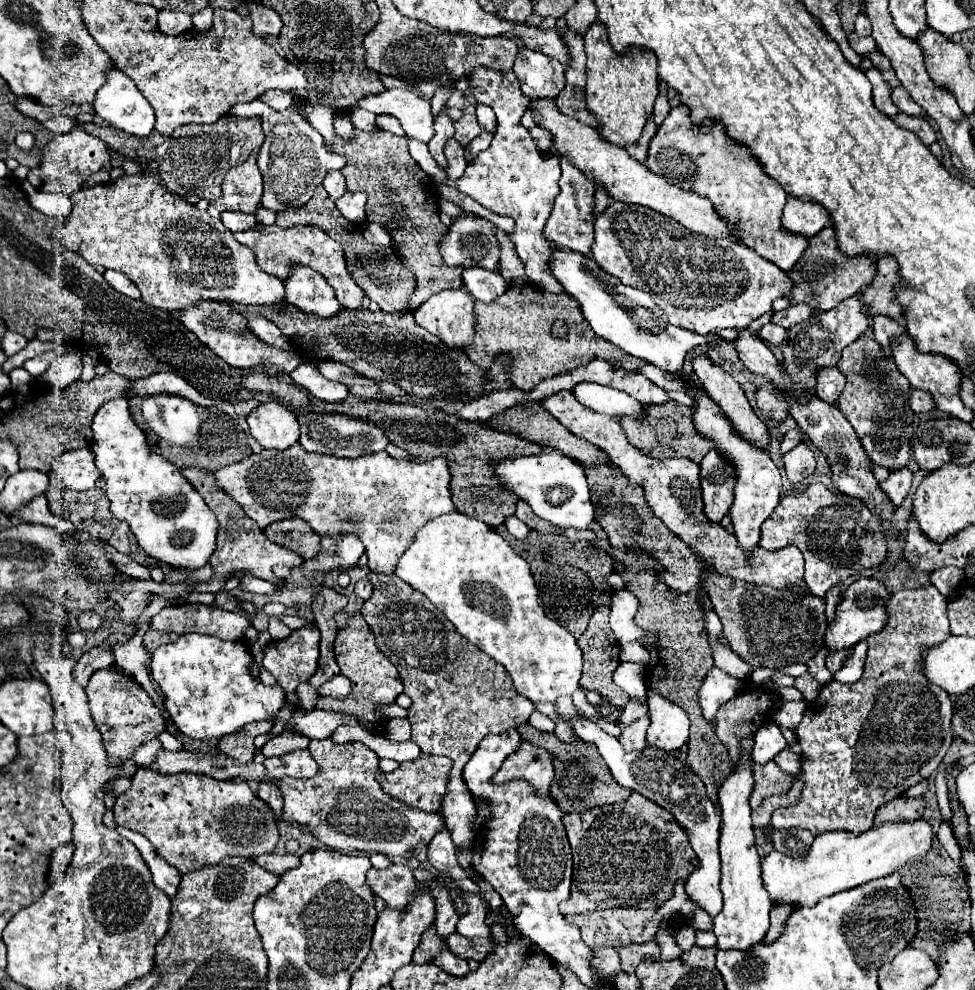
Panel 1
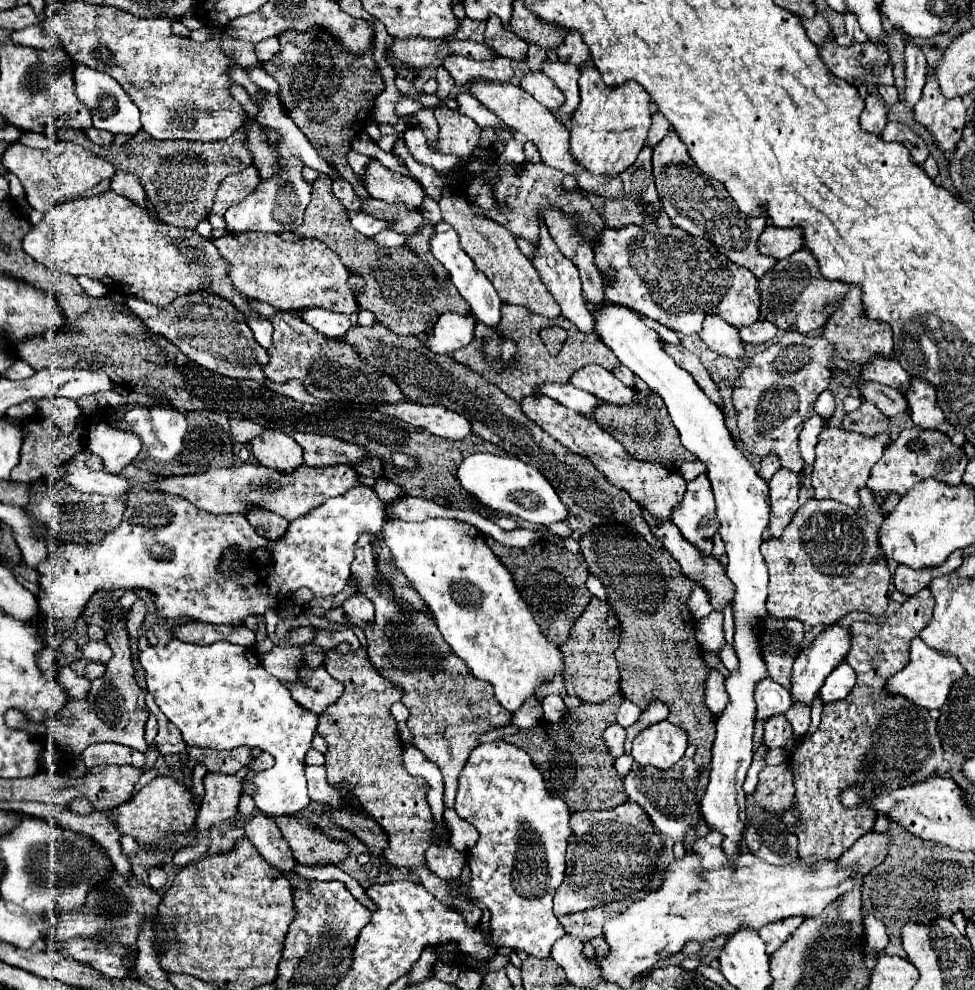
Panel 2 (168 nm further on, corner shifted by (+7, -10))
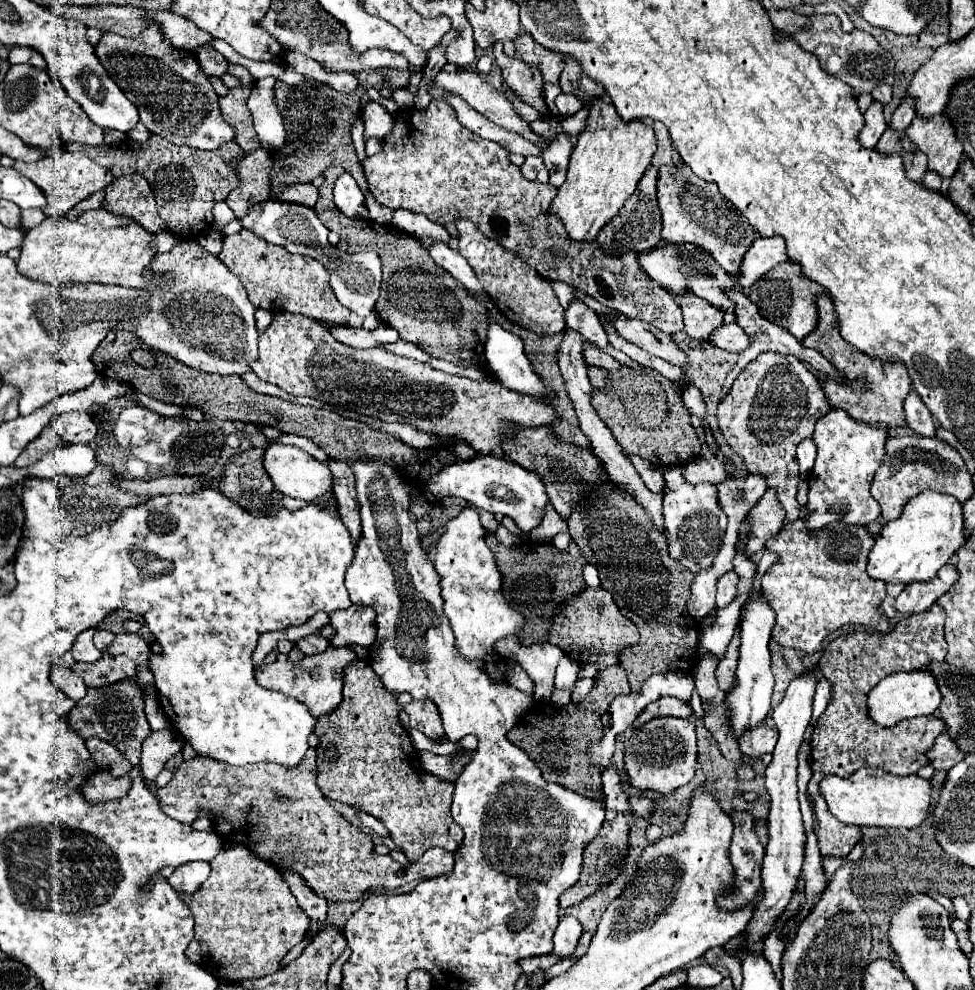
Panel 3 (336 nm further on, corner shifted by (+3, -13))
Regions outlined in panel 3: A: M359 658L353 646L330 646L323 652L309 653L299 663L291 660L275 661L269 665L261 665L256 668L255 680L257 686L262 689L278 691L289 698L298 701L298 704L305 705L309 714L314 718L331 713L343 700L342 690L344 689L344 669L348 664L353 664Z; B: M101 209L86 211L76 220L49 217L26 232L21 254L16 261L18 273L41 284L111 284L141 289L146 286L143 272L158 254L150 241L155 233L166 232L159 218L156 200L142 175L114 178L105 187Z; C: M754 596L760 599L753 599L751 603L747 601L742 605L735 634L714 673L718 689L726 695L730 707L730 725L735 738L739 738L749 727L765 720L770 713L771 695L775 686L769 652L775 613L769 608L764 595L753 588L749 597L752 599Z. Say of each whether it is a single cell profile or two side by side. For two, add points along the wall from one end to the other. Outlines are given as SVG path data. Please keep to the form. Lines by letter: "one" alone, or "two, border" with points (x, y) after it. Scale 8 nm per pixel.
A: one
B: two, border (102, 208), (120, 216), (126, 216), (134, 220), (141, 227), (154, 233)
C: two, border (746, 603), (739, 625), (740, 645), (735, 671), (736, 685), (726, 695)

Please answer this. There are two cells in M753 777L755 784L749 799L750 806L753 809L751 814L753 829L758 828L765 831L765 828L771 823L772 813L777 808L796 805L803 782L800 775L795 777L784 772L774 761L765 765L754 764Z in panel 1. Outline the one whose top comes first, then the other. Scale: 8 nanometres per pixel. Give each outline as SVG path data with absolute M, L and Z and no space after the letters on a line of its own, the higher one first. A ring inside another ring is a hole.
M774 761L765 765L754 764L753 777L755 784L749 799L753 810L759 808L765 798L786 794L795 779L795 776L784 772Z
M801 776L795 777L792 788L786 794L774 795L769 798L765 798L760 804L759 808L753 810L751 814L751 820L753 823L753 829L764 830L771 823L772 813L777 808L783 808L786 806L796 805L800 797L800 791L802 790L803 782Z

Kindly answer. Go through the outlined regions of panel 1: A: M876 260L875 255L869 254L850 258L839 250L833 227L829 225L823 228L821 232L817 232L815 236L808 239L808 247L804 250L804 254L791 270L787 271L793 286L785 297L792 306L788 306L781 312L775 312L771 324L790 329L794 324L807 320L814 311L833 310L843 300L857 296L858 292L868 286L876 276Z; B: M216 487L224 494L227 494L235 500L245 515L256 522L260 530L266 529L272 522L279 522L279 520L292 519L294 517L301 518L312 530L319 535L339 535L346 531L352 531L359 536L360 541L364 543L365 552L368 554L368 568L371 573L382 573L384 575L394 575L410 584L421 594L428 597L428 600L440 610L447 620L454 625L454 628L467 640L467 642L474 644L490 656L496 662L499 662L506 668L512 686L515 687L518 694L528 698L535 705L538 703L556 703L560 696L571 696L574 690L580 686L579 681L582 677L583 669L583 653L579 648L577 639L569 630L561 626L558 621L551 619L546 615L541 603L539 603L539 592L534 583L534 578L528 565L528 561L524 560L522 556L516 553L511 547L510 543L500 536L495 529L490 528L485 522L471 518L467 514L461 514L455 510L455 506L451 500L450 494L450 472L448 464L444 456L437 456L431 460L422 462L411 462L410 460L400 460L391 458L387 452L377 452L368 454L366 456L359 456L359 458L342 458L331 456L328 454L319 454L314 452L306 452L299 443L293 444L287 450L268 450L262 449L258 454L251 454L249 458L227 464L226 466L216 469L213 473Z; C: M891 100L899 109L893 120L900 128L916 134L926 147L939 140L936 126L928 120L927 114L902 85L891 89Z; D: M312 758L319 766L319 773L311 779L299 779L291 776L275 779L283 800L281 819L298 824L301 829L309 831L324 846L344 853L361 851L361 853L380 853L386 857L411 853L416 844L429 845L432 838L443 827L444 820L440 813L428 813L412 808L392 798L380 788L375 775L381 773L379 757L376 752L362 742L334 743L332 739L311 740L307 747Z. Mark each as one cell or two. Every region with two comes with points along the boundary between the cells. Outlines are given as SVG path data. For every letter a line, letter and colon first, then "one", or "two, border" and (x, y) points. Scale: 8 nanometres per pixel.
A: two, border (792, 305), (795, 303), (807, 303), (815, 310)
B: two, border (454, 510), (432, 517), (411, 538), (395, 563), (394, 573)
C: two, border (899, 112), (904, 111), (909, 115), (926, 118)
D: one

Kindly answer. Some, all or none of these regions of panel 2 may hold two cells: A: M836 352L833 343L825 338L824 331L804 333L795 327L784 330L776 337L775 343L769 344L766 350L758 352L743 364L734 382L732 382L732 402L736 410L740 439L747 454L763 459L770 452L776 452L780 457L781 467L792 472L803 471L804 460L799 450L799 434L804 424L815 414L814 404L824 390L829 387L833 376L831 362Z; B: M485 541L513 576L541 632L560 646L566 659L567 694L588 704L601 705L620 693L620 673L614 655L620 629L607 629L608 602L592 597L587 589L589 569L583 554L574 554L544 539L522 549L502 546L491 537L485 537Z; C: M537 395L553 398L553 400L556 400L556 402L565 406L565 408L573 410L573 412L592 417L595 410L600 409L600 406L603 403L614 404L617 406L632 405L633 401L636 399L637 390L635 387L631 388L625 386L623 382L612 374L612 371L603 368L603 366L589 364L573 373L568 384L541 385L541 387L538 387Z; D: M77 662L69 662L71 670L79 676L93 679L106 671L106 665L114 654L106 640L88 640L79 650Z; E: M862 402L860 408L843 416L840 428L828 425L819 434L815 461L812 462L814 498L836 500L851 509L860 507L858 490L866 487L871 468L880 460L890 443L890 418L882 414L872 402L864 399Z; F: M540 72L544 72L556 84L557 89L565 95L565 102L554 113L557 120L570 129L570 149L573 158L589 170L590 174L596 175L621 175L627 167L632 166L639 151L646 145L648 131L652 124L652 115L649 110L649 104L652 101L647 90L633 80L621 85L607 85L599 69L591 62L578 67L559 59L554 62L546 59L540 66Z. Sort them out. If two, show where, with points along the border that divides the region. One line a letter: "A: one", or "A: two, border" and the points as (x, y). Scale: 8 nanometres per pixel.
A: one
B: two, border (592, 597), (584, 611), (572, 625), (568, 638), (561, 646)
C: two, border (568, 384), (584, 389), (596, 395), (604, 402)
D: two, border (80, 657), (93, 661), (106, 664)
E: two, border (839, 428), (869, 436), (888, 432)
F: two, border (580, 67), (577, 81), (579, 101), (569, 118), (569, 128)

